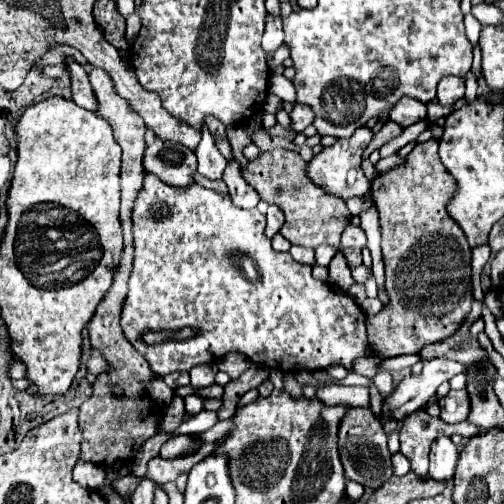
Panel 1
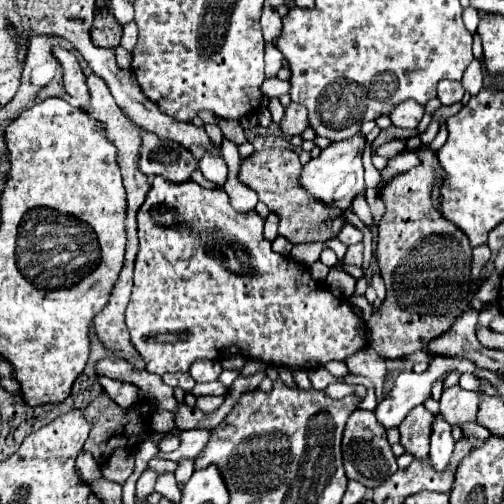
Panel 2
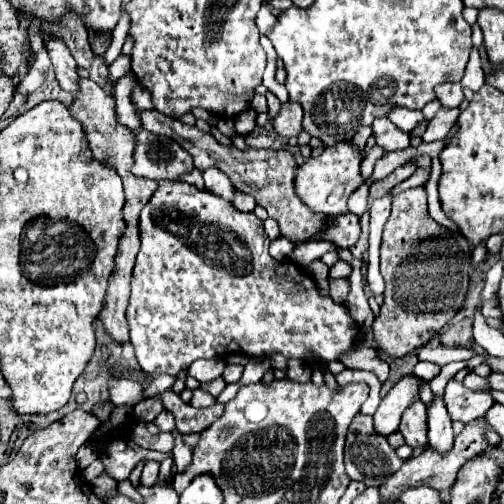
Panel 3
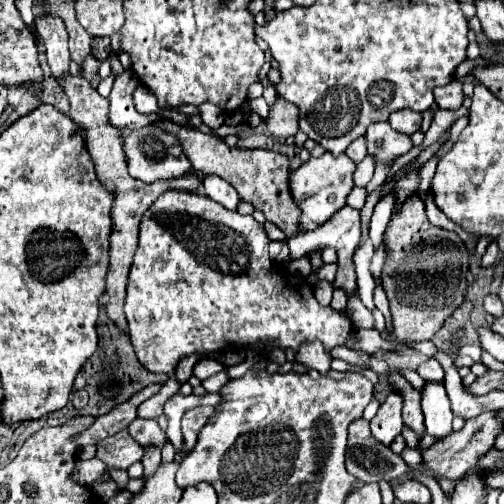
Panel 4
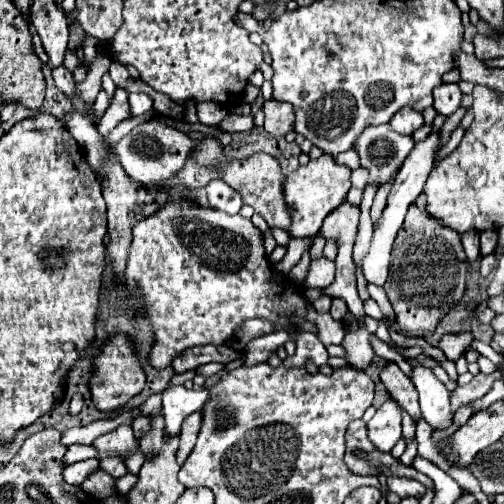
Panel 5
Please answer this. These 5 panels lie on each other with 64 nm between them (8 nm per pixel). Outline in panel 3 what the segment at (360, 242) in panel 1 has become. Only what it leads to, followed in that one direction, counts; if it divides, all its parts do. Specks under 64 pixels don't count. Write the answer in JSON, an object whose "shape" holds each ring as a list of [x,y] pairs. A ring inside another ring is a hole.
{"shape":[[[350,210],[336,216],[336,220],[326,228],[326,232],[322,234],[324,240],[336,244],[338,250],[344,248],[352,248],[356,244],[360,236],[360,224],[358,224],[358,216],[352,214]]]}

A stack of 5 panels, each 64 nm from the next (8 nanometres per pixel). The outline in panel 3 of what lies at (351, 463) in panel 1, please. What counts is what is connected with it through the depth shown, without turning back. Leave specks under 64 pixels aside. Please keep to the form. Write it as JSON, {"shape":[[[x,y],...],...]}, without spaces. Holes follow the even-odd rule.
{"shape":[[[358,414],[352,420],[350,430],[348,430],[348,438],[346,438],[344,464],[346,464],[346,474],[352,480],[364,482],[366,486],[382,486],[384,480],[388,476],[392,476],[404,464],[404,460],[398,458],[398,454],[388,444],[388,440],[384,440],[384,436],[376,436],[372,424],[374,424],[372,422],[372,416],[364,416],[364,414]]]}

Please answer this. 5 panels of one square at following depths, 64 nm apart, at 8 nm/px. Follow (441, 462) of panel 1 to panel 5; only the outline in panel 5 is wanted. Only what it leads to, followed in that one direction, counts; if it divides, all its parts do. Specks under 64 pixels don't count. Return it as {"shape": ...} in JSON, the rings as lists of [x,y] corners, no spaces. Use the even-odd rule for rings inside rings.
{"shape":[[[412,366],[410,374],[418,394],[420,394],[420,410],[426,422],[434,430],[446,430],[452,426],[452,412],[450,412],[450,394],[446,386],[432,374],[428,366]]]}

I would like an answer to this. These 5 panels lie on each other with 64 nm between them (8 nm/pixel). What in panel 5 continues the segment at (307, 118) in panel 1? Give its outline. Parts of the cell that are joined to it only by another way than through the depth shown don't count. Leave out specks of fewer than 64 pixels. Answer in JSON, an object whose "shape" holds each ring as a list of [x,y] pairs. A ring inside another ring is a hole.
{"shape":[[[266,100],[264,102],[264,132],[272,136],[286,136],[292,130],[294,112],[292,106],[286,102]]]}

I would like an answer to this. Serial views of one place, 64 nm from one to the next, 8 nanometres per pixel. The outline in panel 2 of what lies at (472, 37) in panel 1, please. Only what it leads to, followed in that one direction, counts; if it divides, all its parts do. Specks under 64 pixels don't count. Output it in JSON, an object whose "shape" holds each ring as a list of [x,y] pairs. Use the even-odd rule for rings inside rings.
{"shape":[[[466,8],[466,10],[464,10],[464,14],[462,14],[462,18],[464,18],[466,28],[474,34],[474,32],[476,32],[476,26],[478,26],[478,22],[480,22],[478,10],[474,10],[474,8]]]}

